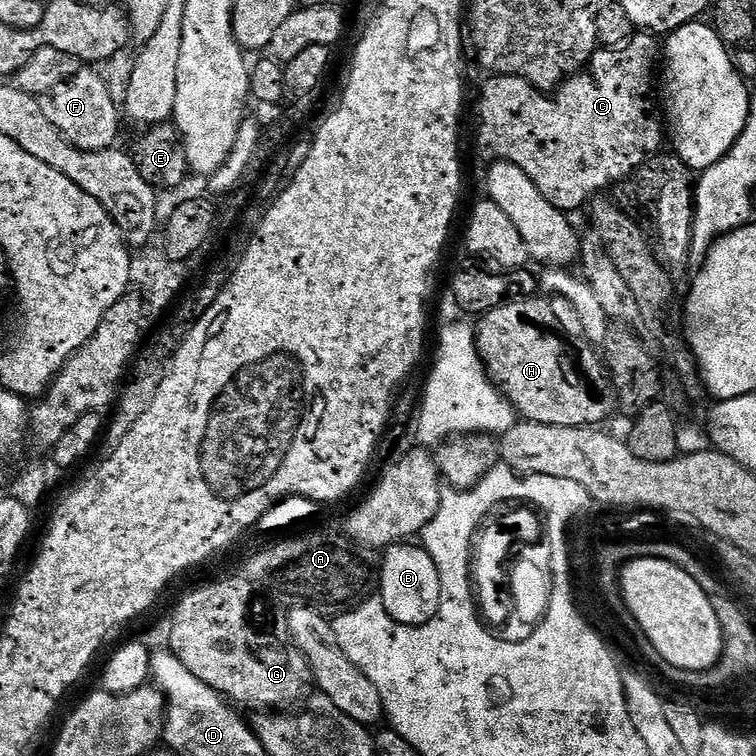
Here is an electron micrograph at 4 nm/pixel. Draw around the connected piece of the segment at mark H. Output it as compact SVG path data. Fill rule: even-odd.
M537 294L513 298L483 313L475 332L484 369L527 423L571 428L603 425L612 408L614 412L617 407L612 378L593 345L564 332L564 324L551 302Z

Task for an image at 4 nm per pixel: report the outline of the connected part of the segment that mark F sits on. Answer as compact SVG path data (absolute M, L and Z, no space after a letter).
M81 67L78 74L58 86L54 90L39 97L40 109L50 122L54 122L56 129L75 146L82 150L97 152L113 147L120 136L120 120L122 112L118 107L118 100L112 97L108 84L99 76L99 71L91 67Z

